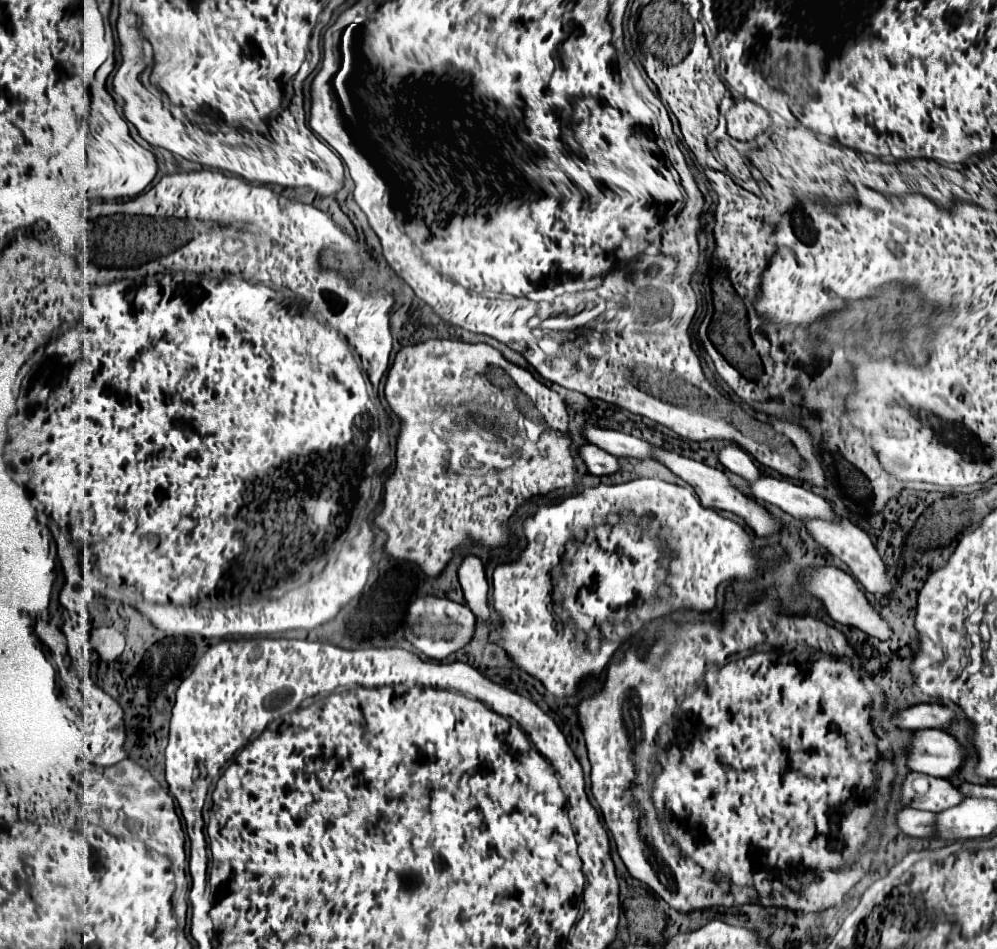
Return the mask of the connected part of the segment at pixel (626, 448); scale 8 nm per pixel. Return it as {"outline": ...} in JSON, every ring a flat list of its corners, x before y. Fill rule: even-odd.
{"outline":[[583,425,581,435,587,443,601,447,603,451,615,457,649,457,647,455,647,447,651,447,649,443,621,431,595,427,595,425]]}

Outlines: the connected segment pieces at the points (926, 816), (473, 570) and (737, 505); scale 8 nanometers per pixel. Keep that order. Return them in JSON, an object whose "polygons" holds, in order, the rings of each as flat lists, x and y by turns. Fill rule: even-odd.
{"polygons":[[[901,809,895,817,895,823,901,833,909,837,929,837,933,827,935,813,917,811,917,809]],[[475,555,463,557,457,575,459,575,459,583,463,587,463,595,465,595,465,601,467,601,469,609,481,621,489,621,493,611,487,605,489,585,487,585,487,577,485,577,485,571,483,571,481,559,475,557]],[[651,447,651,457,653,457,655,461,659,461,661,465,665,465,673,475,677,475,677,477,681,477,683,481,687,481,689,485,693,485,693,489,697,491,697,495,699,495,699,499,701,499,701,503,703,503,705,507,731,511,731,513,743,517,743,519,747,521,747,525,749,525,759,537,765,537,765,535,771,535,771,533,775,533,775,531,779,531,781,523,779,523,775,517,771,517,761,505,757,505,753,499,745,497,737,487,733,487,731,481,725,477,723,471,713,469,713,467,709,467,709,465,705,465,705,463,699,463,699,461,695,461,695,459,683,457,683,455,679,455,679,453,667,451,667,449,663,449,663,447]]]}

